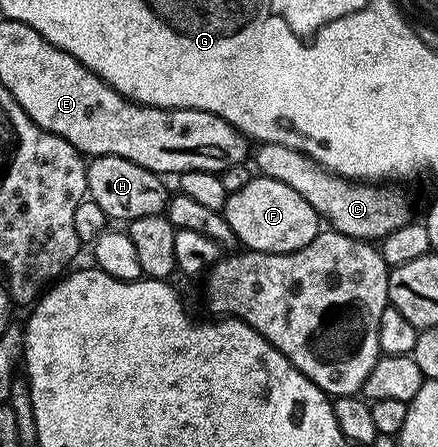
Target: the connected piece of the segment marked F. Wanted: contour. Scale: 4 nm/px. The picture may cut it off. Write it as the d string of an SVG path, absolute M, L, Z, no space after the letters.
M260 175L250 176L247 187L239 187L239 191L228 194L223 212L238 242L254 253L299 251L316 239L323 225L315 207L311 207L299 191L287 187L287 183L279 183L279 179Z

